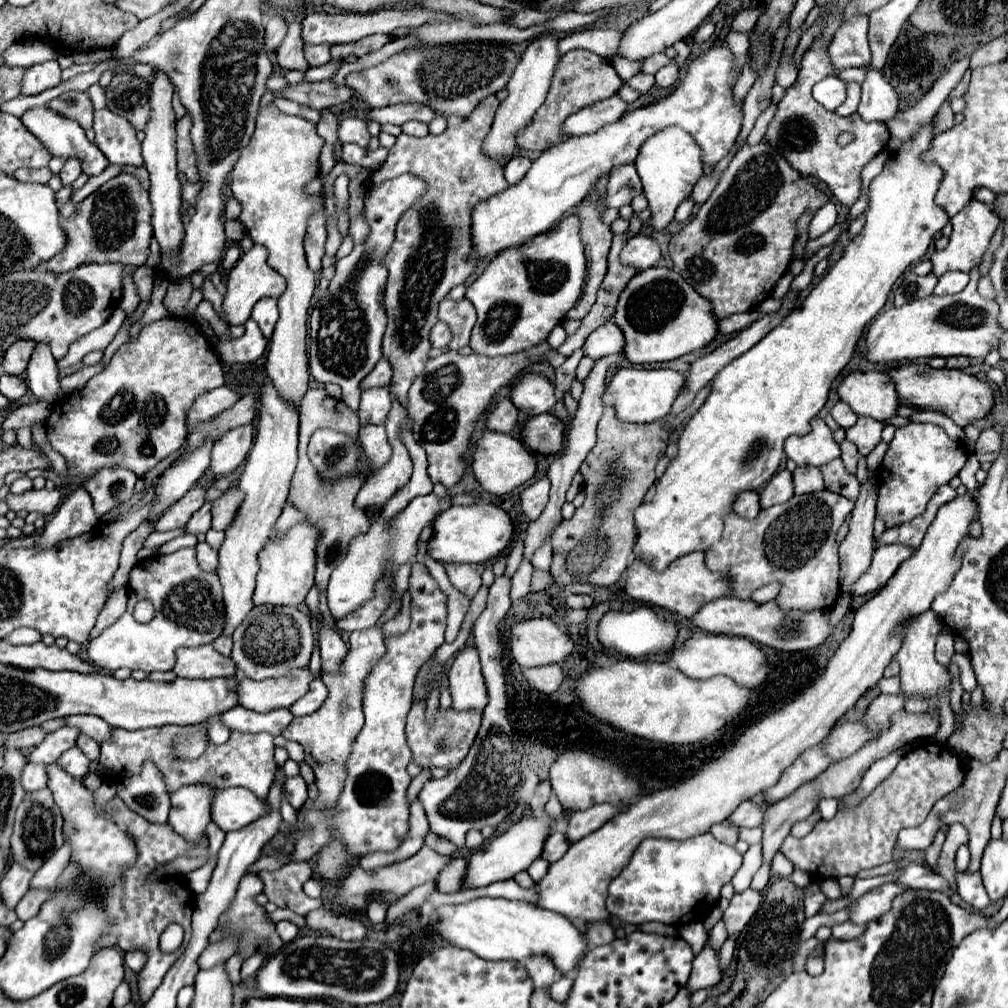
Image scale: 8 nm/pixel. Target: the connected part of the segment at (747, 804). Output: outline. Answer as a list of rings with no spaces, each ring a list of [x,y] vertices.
[[[745,800],[737,806],[737,810],[729,816],[729,820],[737,826],[745,826],[745,828],[755,828],[761,826],[765,820],[765,812],[761,806],[757,806],[751,800]]]

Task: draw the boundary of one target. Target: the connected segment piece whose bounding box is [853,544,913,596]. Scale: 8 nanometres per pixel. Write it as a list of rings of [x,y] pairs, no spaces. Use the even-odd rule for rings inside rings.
[[[889,544],[881,546],[873,552],[873,562],[869,570],[853,584],[853,594],[855,596],[865,596],[877,592],[881,586],[887,584],[887,580],[895,574],[899,564],[907,560],[913,554],[913,548],[905,548],[903,544]]]

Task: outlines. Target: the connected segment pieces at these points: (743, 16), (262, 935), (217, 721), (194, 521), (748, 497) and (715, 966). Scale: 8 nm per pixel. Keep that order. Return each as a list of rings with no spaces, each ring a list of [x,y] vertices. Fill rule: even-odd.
[[[747,8],[733,18],[729,30],[731,32],[751,32],[757,22],[757,16],[759,16],[759,8]]]
[[[245,874],[245,876],[241,878],[241,882],[239,882],[235,900],[232,901],[228,910],[219,918],[219,924],[215,930],[221,931],[214,931],[210,935],[209,943],[212,944],[223,940],[229,935],[237,934],[237,932],[241,930],[242,937],[239,940],[238,948],[239,952],[243,954],[243,958],[249,958],[249,956],[253,956],[255,952],[263,952],[265,958],[275,956],[275,954],[285,946],[285,942],[283,942],[281,936],[277,934],[275,922],[271,922],[271,920],[267,918],[265,908],[255,902],[255,896],[261,894],[261,892],[263,892],[263,882],[261,882],[261,878],[259,878],[257,874]],[[247,928],[249,928],[249,931],[247,931]]]
[[[211,716],[209,724],[209,738],[213,744],[223,744],[229,738],[229,728],[221,722],[221,716]]]
[[[205,502],[187,522],[187,530],[189,534],[199,534],[199,532],[207,532],[211,528],[211,502]]]
[[[743,490],[741,494],[737,494],[735,502],[733,502],[733,510],[743,516],[743,518],[755,518],[759,508],[759,496],[753,490]]]
[[[705,944],[701,954],[693,960],[693,970],[691,970],[687,988],[691,992],[699,988],[713,988],[721,982],[723,972],[725,970],[719,964],[719,950],[715,950],[711,944]]]

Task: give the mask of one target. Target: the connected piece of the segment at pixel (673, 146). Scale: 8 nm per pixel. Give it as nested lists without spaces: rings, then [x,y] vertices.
[[[669,126],[661,132],[649,136],[643,142],[643,146],[639,148],[635,164],[637,164],[639,178],[643,182],[645,198],[649,200],[653,228],[661,230],[673,220],[673,214],[675,214],[677,206],[691,194],[697,180],[703,176],[701,146],[681,126]]]

